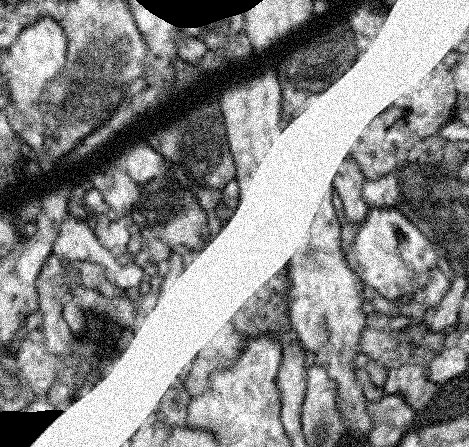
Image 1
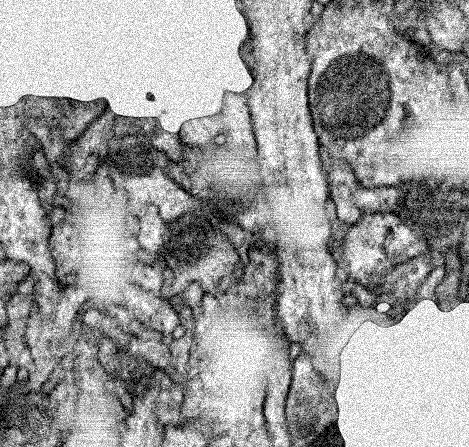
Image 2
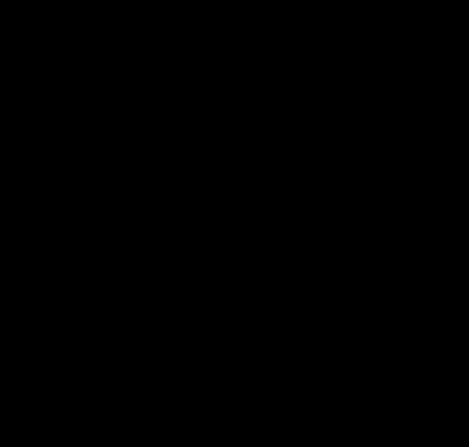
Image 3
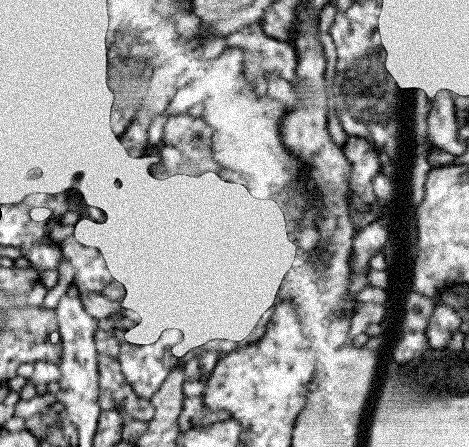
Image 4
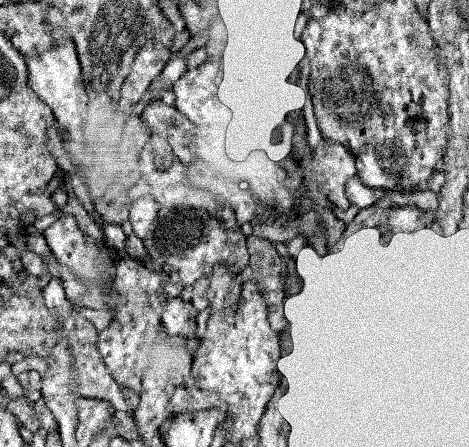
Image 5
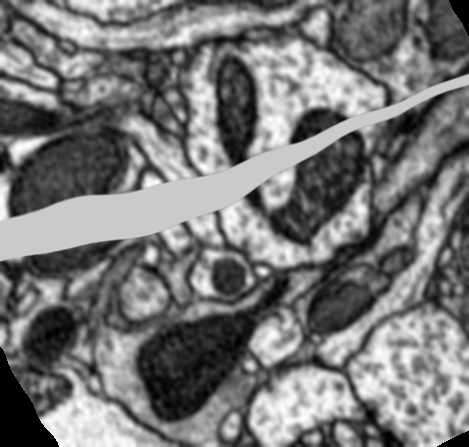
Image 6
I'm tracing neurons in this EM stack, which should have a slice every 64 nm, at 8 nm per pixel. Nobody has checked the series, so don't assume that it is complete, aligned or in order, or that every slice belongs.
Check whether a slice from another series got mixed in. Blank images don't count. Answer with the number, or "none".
6

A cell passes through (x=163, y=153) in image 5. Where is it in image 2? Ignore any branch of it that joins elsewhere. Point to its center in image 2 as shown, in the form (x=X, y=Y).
(x=144, y=174)

